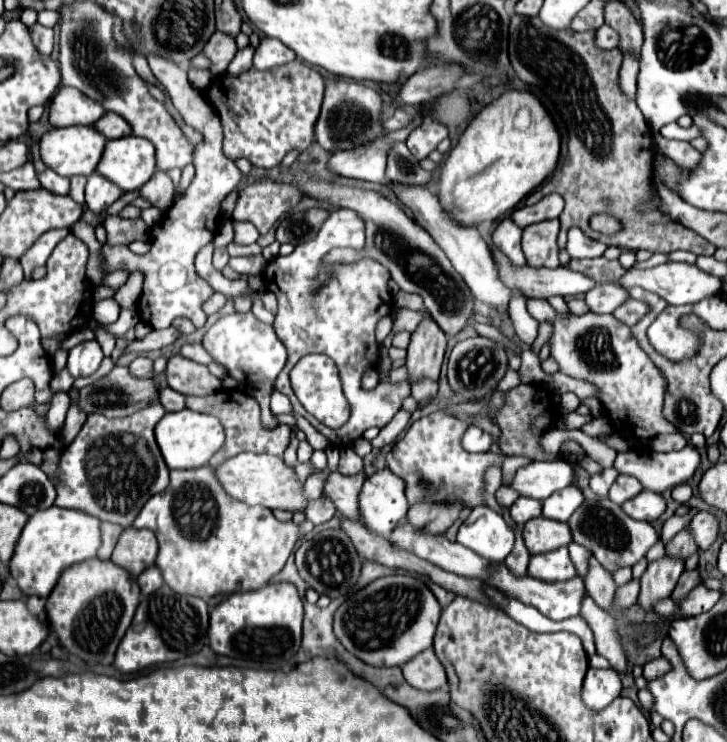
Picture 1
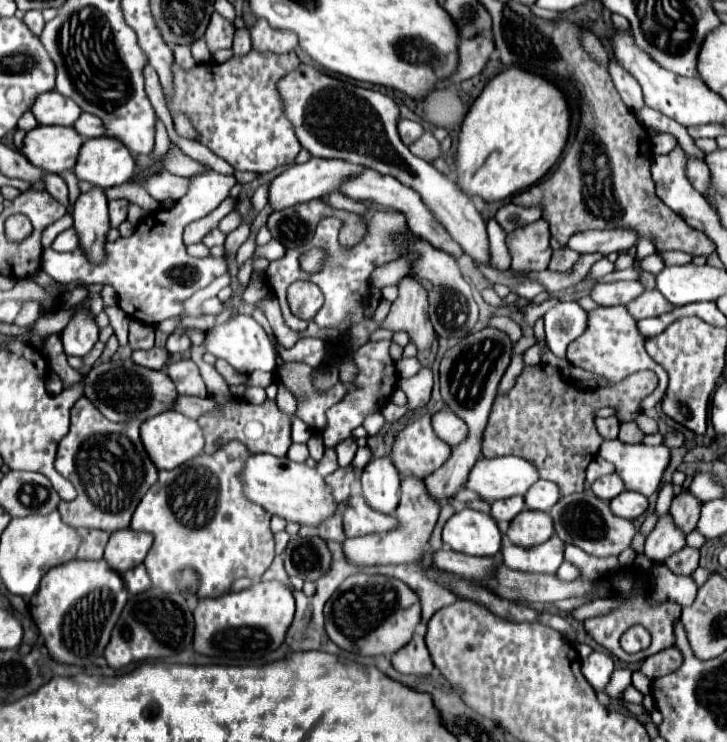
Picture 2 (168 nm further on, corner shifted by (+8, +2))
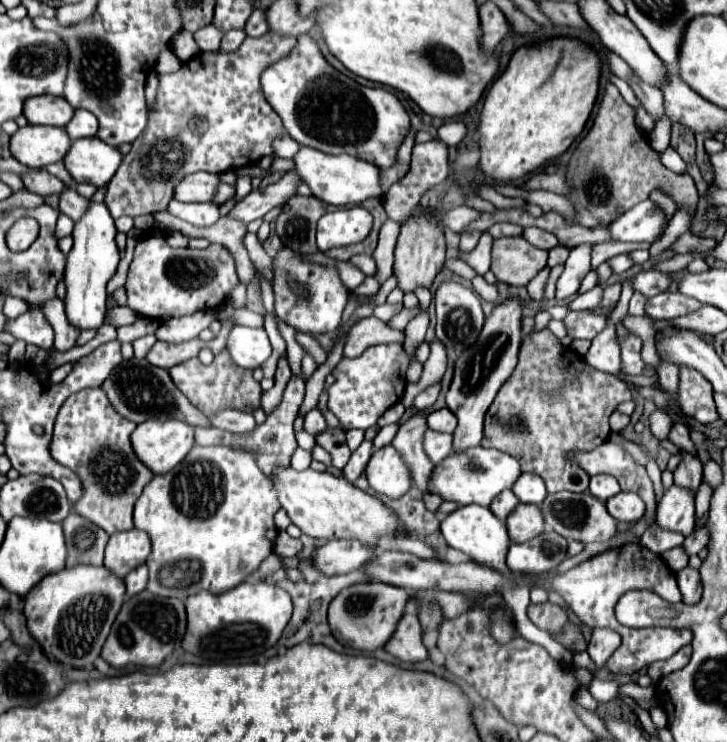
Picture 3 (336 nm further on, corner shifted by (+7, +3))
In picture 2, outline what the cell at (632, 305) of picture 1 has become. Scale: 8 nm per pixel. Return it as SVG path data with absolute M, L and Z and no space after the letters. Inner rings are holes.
M649 290L649 292L643 292L639 298L635 298L633 302L627 304L629 312L641 320L641 318L651 318L651 316L661 316L661 314L667 314L671 312L675 306L669 304L665 300L665 296L661 296L661 292L657 290Z

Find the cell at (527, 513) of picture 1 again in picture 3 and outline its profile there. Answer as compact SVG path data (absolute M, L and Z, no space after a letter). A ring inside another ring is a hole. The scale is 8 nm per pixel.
M506 489L506 491L502 491L494 501L492 501L492 505L490 505L490 511L500 519L500 521L504 521L512 511L514 511L514 507L520 503L520 499L510 491L510 489Z

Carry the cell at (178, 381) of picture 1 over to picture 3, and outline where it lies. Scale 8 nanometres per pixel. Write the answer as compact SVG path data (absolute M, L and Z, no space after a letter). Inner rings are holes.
M222 351L210 365L202 365L198 359L188 359L176 367L170 369L170 377L174 385L204 413L212 415L218 409L224 407L234 407L240 411L248 411L248 407L258 407L260 405L260 383L254 381L250 369L242 369L234 365L230 355Z

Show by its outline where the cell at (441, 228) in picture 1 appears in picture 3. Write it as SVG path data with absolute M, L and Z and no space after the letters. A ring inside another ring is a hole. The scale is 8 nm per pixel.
M302 147L296 157L296 171L306 179L304 183L312 189L312 193L330 203L330 205L360 205L366 199L382 199L384 187L382 187L382 171L380 167L374 167L370 163L364 163L360 159L354 159L352 155L326 155L312 147Z

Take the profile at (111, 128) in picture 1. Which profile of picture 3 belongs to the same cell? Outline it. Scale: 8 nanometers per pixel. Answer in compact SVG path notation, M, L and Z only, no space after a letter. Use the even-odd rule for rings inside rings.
M76 109L72 121L66 125L66 131L72 141L82 137L94 137L98 131L98 121L94 119L94 115L90 115L90 111Z

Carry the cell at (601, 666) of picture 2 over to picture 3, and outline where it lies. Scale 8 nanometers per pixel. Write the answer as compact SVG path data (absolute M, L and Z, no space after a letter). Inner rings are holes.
M594 629L592 631L592 641L588 645L588 653L596 665L594 673L598 673L606 665L606 661L610 659L610 655L616 651L618 645L620 645L618 633L614 633L610 629Z

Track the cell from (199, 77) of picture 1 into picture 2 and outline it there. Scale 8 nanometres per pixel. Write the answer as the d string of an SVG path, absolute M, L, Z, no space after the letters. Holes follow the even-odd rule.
M175 46L173 48L173 54L175 54L175 62L181 66L181 68L191 68L195 66L195 60L191 56L191 48L189 46Z

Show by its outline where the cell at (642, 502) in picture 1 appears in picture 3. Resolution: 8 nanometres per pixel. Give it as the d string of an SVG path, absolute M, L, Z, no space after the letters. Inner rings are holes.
M620 491L618 495L610 497L606 501L606 509L608 513L616 519L616 521L622 521L622 523L636 523L642 515L644 515L644 501L640 495L634 495L632 491L624 493Z

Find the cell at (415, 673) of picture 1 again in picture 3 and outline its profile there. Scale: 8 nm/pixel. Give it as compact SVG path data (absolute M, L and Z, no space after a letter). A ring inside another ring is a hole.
M408 609L400 623L396 633L392 635L392 639L386 643L384 647L392 657L406 661L406 663L420 663L428 659L428 651L422 643L422 629L416 617L416 611Z

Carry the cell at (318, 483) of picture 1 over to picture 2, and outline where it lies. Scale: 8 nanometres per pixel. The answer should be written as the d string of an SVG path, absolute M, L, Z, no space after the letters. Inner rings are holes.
M325 448L325 456L323 456L321 462L317 464L317 472L321 472L321 476L329 476L329 474L335 472L337 468L339 468L339 464L337 464L335 448Z

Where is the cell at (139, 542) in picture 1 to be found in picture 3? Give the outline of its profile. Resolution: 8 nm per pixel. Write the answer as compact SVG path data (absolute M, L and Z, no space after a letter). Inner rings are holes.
M130 529L114 533L106 545L104 567L118 577L126 577L134 567L142 565L150 555L150 537L144 531Z

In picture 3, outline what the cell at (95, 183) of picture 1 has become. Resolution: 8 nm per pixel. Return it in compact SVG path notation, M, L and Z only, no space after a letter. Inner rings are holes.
M90 201L86 213L74 225L72 237L74 237L74 247L68 253L66 269L64 269L64 283L66 283L64 305L66 305L68 321L78 331L98 329L104 323L104 315L106 315L106 297L108 297L106 283L116 273L120 261L120 251L114 241L116 227L108 207L104 203Z

